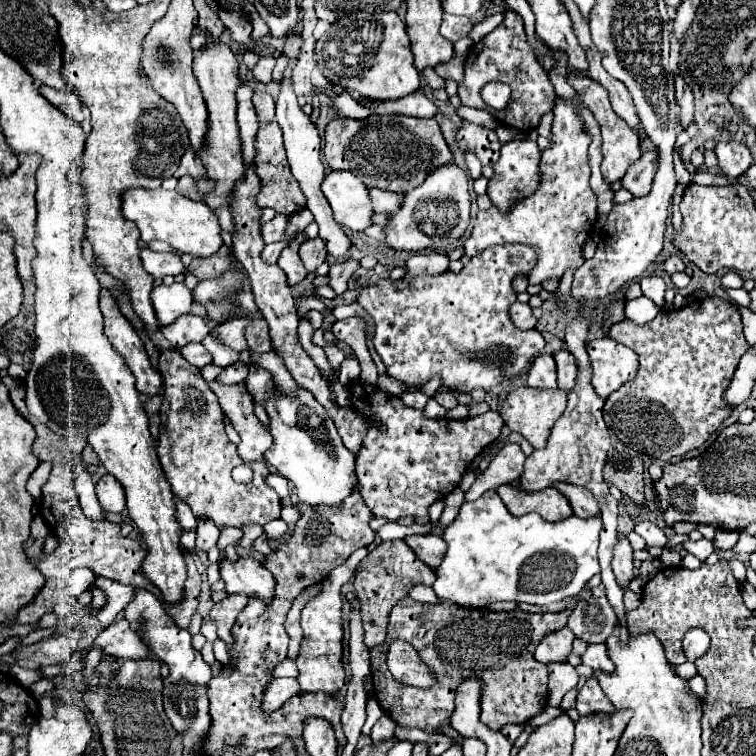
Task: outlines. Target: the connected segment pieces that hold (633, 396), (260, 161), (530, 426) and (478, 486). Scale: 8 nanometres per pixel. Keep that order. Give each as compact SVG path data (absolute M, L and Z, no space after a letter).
M700 299L679 310L661 310L654 321L646 325L630 323L624 319L610 329L610 337L638 355L638 373L630 383L624 383L612 393L602 409L602 417L608 429L628 447L660 461L674 461L688 451L702 447L712 433L730 417L730 409L722 403L726 383L734 375L740 357L750 349L742 333L742 321L738 309L726 299Z
M256 91L252 95L252 103L254 103L256 115L258 115L258 123L260 123L260 129L256 133L256 157L254 157L256 173L262 179L262 191L258 195L258 205L272 207L276 213L292 215L306 207L306 197L302 195L296 179L292 177L288 161L286 161L286 151L282 145L282 129L278 127L278 121L274 115L274 99L266 91Z
M518 387L516 391L512 391L504 405L502 405L502 419L506 421L506 425L520 433L522 437L526 437L530 441L530 445L534 449L542 449L546 447L546 439L550 435L550 429L554 427L554 423L560 419L560 415L566 409L566 393L560 389L532 389L532 387Z
M506 443L498 455L488 463L488 467L476 477L474 485L466 491L464 501L474 501L490 489L498 489L504 483L516 483L522 475L526 455L518 443Z

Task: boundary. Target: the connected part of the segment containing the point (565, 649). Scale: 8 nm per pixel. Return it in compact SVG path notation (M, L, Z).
M564 627L560 631L554 631L550 635L544 637L544 641L536 647L536 653L534 657L540 661L540 663L566 663L568 661L568 655L572 653L572 641L574 641L574 635Z

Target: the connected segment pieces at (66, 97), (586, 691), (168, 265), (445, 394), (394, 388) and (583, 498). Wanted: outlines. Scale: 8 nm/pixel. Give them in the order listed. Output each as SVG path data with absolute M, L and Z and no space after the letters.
M42 85L42 87L40 87L40 93L42 93L54 107L58 107L70 121L82 123L82 119L84 119L82 103L78 101L78 97L76 97L72 91L68 91L68 89L58 91L58 89L52 89L52 87Z
M592 677L584 683L584 687L578 691L576 697L576 711L580 715L590 715L590 713L614 713L614 707L606 699L604 691L598 685L598 679Z
M142 249L140 259L142 259L144 269L156 279L162 279L166 275L174 277L178 273L184 273L184 265L176 253L156 253L150 249Z
M442 389L440 393L436 393L436 395L434 395L434 399L436 399L442 407L446 407L446 409L452 409L452 407L456 407L456 405L458 405L456 395L454 395L450 389Z
M383 373L378 375L377 387L386 393L390 393L390 395L399 397L406 392L408 385L390 377L387 373Z
M556 483L554 485L572 505L574 515L580 519L588 519L594 515L600 515L600 507L598 501L594 499L594 495L590 495L590 491L586 491L584 487L578 485L570 485L570 483Z

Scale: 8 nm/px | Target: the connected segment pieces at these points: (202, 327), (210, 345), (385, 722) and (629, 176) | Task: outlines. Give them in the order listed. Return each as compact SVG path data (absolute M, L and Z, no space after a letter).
M182 315L178 321L162 329L162 335L172 343L172 347L180 349L186 343L200 343L210 333L206 321L196 315Z
M204 339L202 345L212 353L212 357L214 357L214 365L216 365L216 367L228 367L228 365L234 365L240 358L239 352L230 349L230 347L220 345L216 339Z
M384 714L373 726L371 730L371 740L373 743L380 743L390 739L394 735L396 723L390 719L389 715Z
M646 151L636 163L632 163L630 171L626 171L626 175L622 177L622 187L628 189L634 197L648 195L652 189L656 165L658 165L656 151Z

